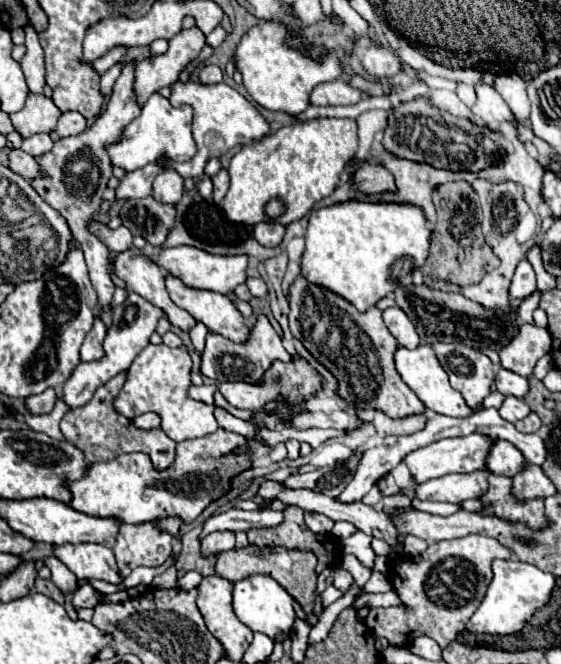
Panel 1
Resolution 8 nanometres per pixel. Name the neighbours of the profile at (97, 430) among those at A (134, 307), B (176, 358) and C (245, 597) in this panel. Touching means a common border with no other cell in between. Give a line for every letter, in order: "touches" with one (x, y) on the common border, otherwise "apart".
A: touches (97, 389)
B: touches (116, 396)
C: apart

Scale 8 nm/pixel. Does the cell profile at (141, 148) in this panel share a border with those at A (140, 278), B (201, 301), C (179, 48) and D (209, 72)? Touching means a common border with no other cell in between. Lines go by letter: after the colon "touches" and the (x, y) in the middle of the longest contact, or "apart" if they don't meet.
A: apart
B: apart
C: touches (149, 97)
D: apart

